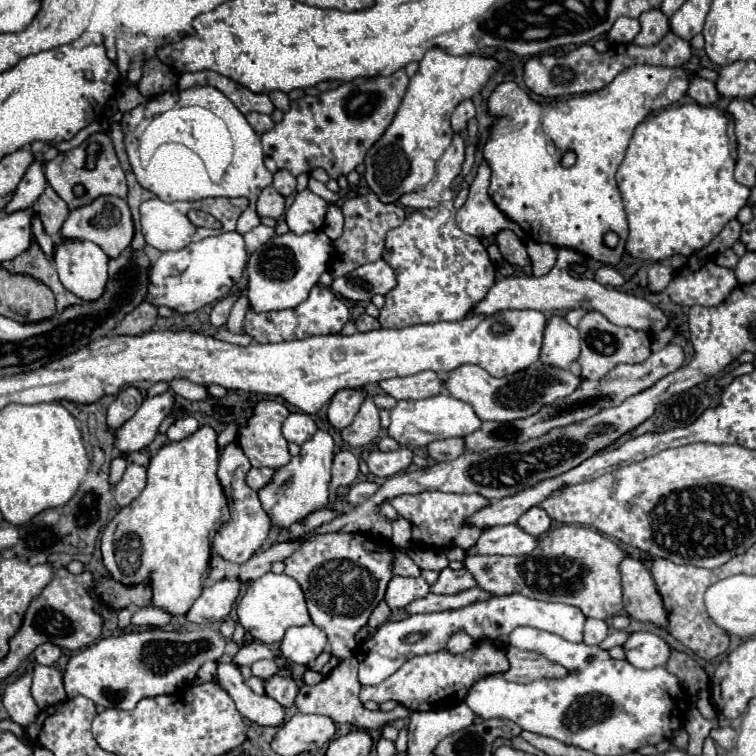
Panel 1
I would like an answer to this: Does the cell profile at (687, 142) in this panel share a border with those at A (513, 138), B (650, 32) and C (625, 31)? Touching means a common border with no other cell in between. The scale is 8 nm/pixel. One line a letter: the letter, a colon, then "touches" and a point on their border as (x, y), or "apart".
A: touches (621, 163)
B: apart
C: apart

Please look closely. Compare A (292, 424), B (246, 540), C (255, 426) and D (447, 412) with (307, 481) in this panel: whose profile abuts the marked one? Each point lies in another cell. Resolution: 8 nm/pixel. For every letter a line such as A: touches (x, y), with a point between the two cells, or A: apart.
A: touches (310, 438)
B: touches (263, 508)
C: touches (284, 464)
D: apart

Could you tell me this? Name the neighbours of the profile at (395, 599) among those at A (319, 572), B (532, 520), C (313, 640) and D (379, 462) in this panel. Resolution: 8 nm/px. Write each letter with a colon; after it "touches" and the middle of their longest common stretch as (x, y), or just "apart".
A: touches (387, 586)
B: apart
C: apart
D: apart

